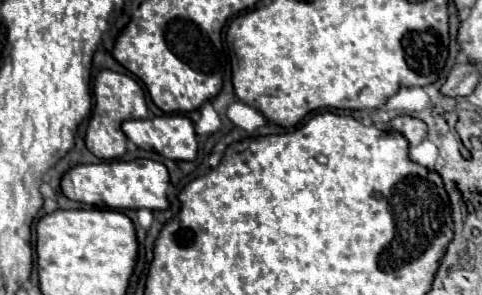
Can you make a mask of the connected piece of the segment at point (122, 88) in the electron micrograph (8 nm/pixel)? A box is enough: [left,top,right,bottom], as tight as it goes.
[85,70,147,160]

